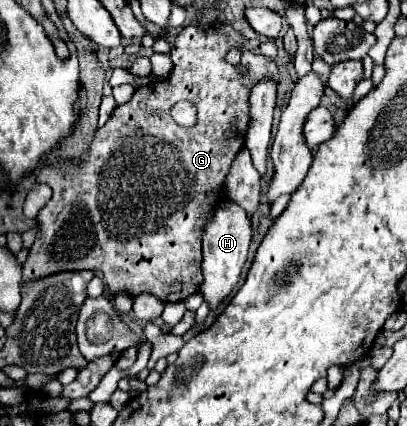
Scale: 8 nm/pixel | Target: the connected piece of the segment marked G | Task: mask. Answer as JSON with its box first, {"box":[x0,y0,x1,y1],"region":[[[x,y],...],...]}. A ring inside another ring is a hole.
{"box":[24,21,278,303],"region":[[[216,21],[214,27],[200,27],[200,25],[188,25],[180,31],[180,35],[176,37],[174,45],[172,45],[172,53],[170,53],[172,61],[174,61],[174,69],[170,71],[170,75],[158,83],[150,83],[150,85],[144,85],[144,87],[138,87],[134,97],[116,107],[116,111],[112,111],[108,123],[104,127],[100,127],[96,133],[94,133],[94,139],[92,143],[88,145],[86,153],[82,155],[82,163],[76,167],[74,161],[68,161],[64,159],[60,165],[44,165],[36,177],[38,183],[46,183],[52,187],[54,195],[52,199],[48,201],[48,205],[38,213],[38,221],[40,221],[40,233],[32,245],[32,251],[30,251],[30,257],[28,261],[24,263],[24,281],[28,279],[36,279],[40,275],[52,275],[52,271],[82,271],[82,269],[98,269],[104,273],[104,283],[112,295],[120,293],[120,291],[126,291],[128,295],[140,295],[140,293],[152,293],[156,295],[160,301],[168,303],[168,301],[184,301],[186,297],[190,297],[192,293],[198,293],[200,289],[200,283],[202,283],[202,273],[200,273],[200,263],[202,263],[202,233],[204,229],[208,227],[210,219],[214,217],[214,209],[226,199],[226,193],[224,193],[224,179],[228,175],[228,169],[234,161],[234,157],[238,155],[238,151],[244,147],[244,139],[246,139],[246,131],[248,131],[248,123],[250,123],[250,105],[248,105],[248,95],[250,95],[250,89],[264,77],[270,77],[274,83],[278,83],[278,67],[276,67],[276,61],[270,59],[270,57],[264,57],[264,55],[258,55],[250,49],[244,47],[244,35],[240,31],[236,31],[232,25],[226,25],[222,21]],[[230,49],[238,49],[242,53],[242,63],[250,67],[250,73],[242,75],[238,73],[238,69],[226,61],[226,55]],[[182,99],[188,99],[196,105],[198,109],[198,123],[192,127],[192,129],[184,129],[184,127],[178,127],[174,123],[174,119],[170,117],[170,109],[174,103],[182,101]]]}

